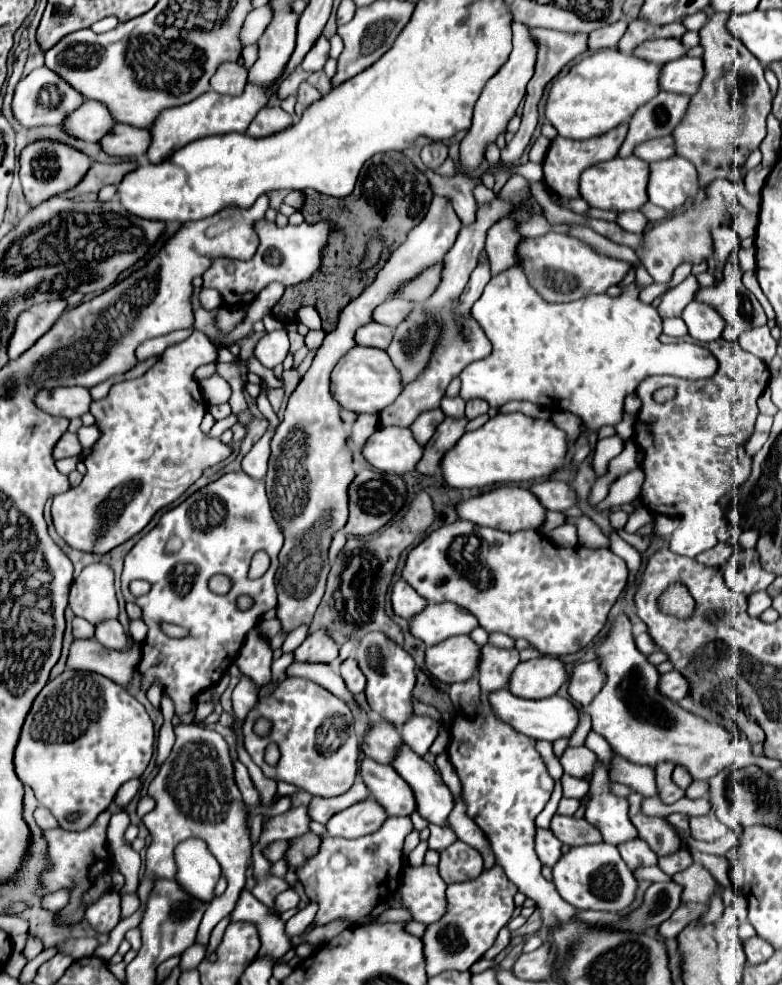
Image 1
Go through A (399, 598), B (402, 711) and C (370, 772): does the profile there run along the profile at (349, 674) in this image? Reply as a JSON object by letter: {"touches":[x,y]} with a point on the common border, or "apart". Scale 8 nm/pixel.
{"A":"apart","B":{"touches":[361,671]},"C":"apart"}

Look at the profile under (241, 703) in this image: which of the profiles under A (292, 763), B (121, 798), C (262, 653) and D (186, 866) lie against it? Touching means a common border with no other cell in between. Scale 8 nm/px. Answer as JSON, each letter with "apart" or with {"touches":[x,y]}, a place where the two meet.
{"A":{"touches":[250,709]},"B":"apart","C":{"touches":[246,675]},"D":"apart"}

